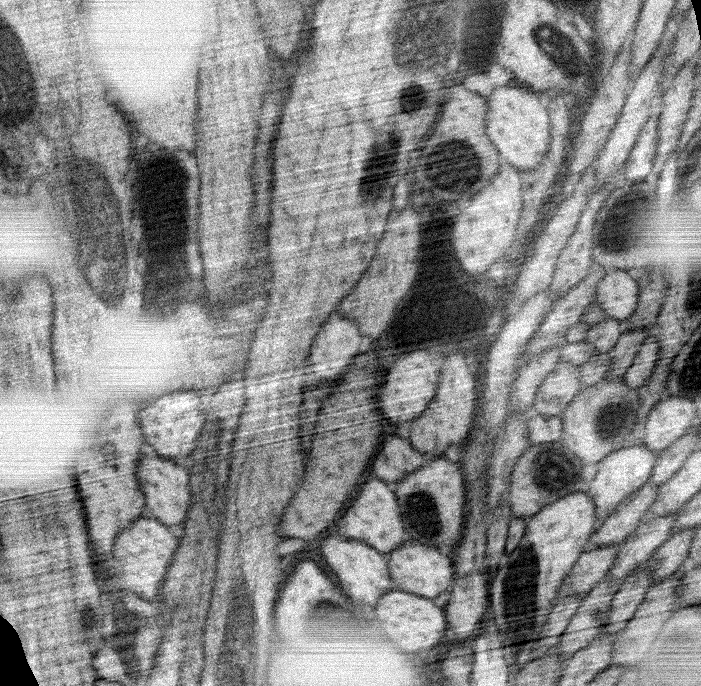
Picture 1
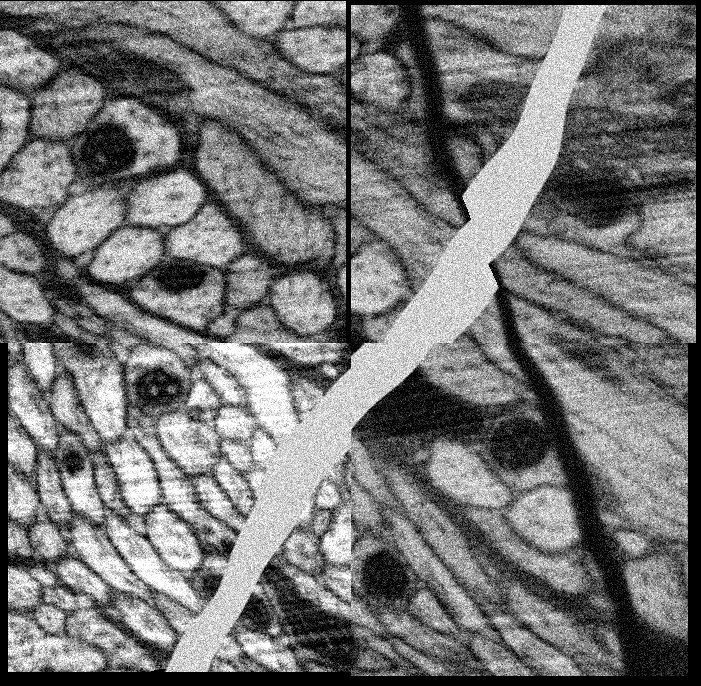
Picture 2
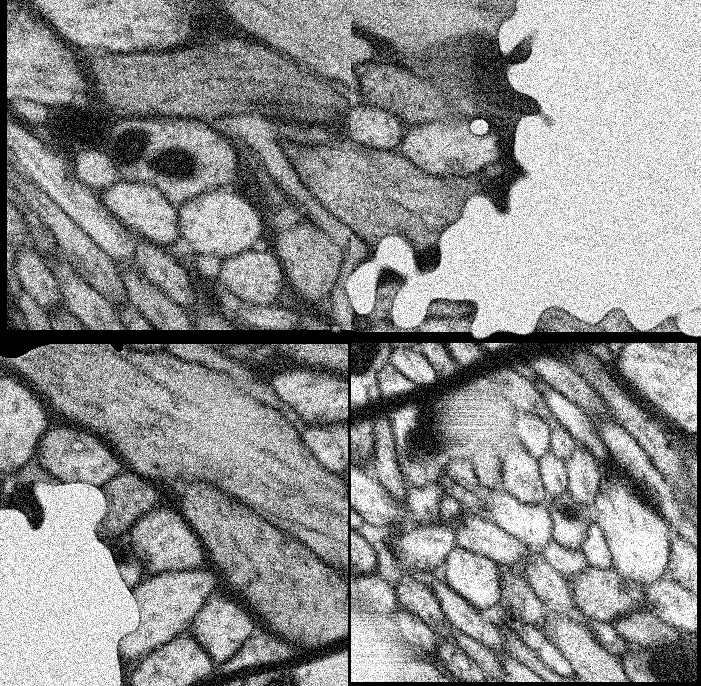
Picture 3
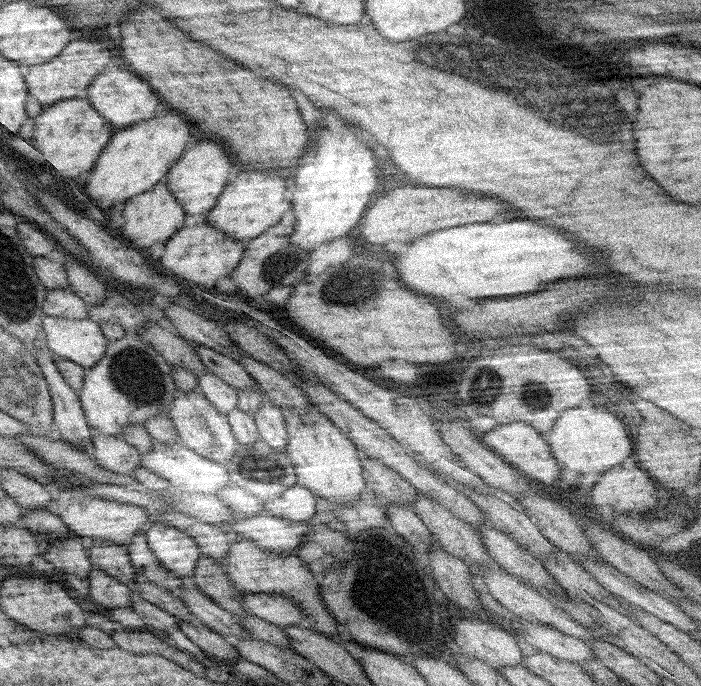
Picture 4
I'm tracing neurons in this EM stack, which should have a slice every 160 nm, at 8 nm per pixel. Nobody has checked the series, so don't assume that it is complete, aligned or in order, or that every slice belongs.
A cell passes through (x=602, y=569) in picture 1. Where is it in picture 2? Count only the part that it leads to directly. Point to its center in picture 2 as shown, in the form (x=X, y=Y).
(x=38, y=352)

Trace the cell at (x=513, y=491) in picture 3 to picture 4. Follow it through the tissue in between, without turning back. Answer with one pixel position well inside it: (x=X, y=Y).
(x=199, y=425)

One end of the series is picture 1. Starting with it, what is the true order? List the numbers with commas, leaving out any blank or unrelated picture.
1, 2, 3, 4

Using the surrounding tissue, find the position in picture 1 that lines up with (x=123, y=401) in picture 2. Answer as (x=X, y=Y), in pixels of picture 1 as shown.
(x=566, y=500)

